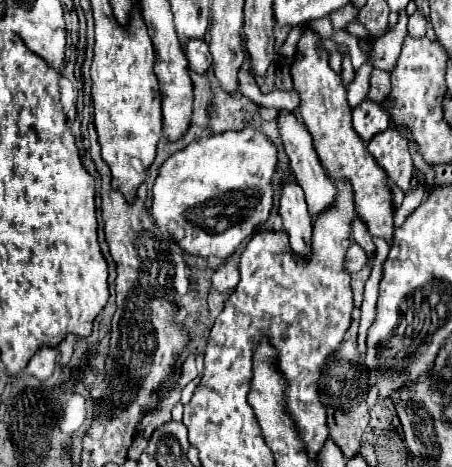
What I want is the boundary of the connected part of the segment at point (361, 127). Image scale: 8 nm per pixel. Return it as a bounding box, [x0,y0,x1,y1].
[352,97,390,141]

